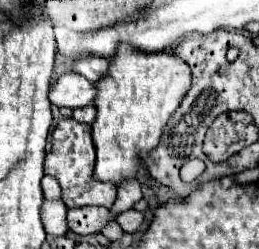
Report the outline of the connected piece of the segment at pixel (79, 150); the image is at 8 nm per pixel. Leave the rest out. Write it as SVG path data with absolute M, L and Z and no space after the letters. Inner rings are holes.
M61 119L59 125L51 133L51 151L45 159L45 169L49 175L55 175L61 185L61 201L69 207L87 207L101 205L111 207L117 197L115 183L99 183L93 177L95 169L95 147L91 139L91 125L79 123L75 119Z

